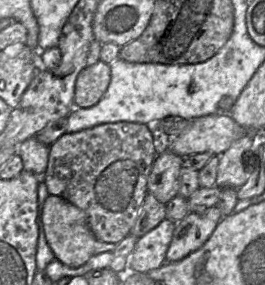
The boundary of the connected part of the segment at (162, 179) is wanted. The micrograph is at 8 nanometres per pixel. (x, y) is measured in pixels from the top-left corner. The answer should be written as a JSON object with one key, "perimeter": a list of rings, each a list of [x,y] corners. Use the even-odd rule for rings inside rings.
{"perimeter":[[[166,150],[157,155],[148,178],[148,193],[167,205],[179,193],[184,158]]]}

